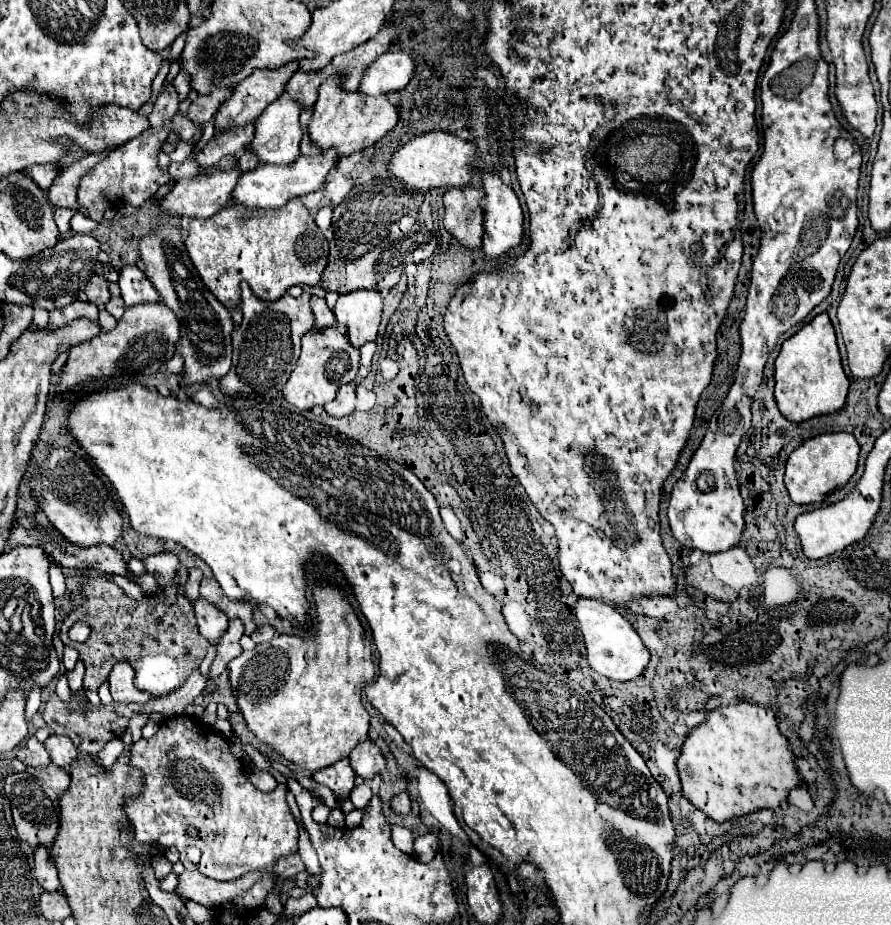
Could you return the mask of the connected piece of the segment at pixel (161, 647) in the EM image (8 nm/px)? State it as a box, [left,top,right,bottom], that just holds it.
[60,566,208,696]

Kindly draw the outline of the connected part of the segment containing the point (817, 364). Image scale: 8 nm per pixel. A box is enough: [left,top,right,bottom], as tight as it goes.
[774,312,850,422]

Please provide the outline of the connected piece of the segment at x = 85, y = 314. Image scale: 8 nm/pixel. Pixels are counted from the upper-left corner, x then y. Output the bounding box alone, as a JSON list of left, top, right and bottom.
[48,302,98,330]

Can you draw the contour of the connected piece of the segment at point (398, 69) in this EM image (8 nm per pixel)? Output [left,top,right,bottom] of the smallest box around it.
[358,52,414,96]

